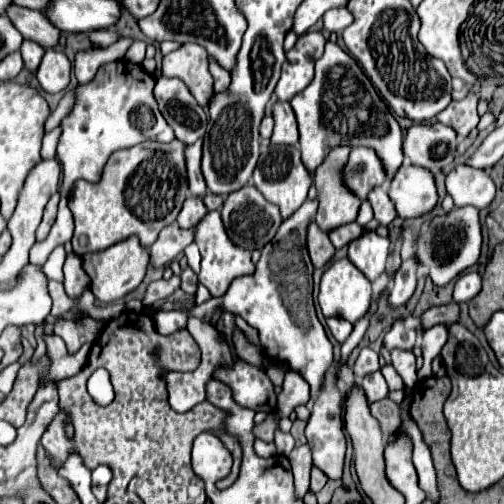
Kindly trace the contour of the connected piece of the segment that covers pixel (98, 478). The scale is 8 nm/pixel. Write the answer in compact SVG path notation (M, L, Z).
M102 464L92 472L92 484L108 484L112 480L112 470L110 466Z

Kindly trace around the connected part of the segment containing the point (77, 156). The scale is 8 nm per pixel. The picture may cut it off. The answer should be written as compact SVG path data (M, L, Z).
M120 60L120 62L110 62L102 66L92 82L76 88L76 106L62 120L62 136L56 150L56 158L60 160L62 174L64 174L58 216L46 240L36 242L32 246L30 250L32 264L44 264L48 260L48 254L56 246L70 242L74 232L74 220L68 208L68 194L74 180L80 180L80 178L88 182L98 180L108 156L116 150L130 148L146 140L168 144L176 138L174 130L166 124L164 116L158 112L158 104L152 94L154 84L156 84L156 78L152 74L146 74L142 66Z

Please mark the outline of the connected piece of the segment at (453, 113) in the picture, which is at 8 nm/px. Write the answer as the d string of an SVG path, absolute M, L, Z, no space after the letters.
M470 92L466 98L458 100L458 102L450 102L444 112L436 114L436 120L452 126L458 132L458 138L466 138L470 134L472 128L478 126L478 112L476 106L478 102L484 98L482 92Z

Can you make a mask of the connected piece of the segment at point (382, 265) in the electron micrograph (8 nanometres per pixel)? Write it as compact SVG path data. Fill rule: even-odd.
M366 230L358 240L352 240L348 248L350 262L370 282L374 282L378 276L386 272L388 254L390 254L390 240L378 236L374 230Z

